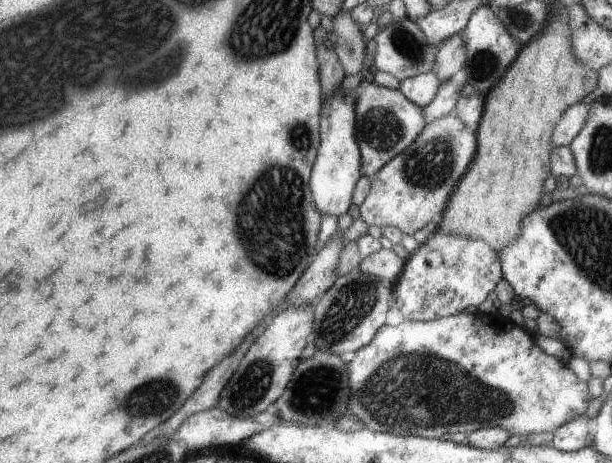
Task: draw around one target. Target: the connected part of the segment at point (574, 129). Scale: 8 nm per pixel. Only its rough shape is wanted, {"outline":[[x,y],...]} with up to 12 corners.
{"outline":[[580,100],[562,114],[553,147],[569,146],[594,101]]}

